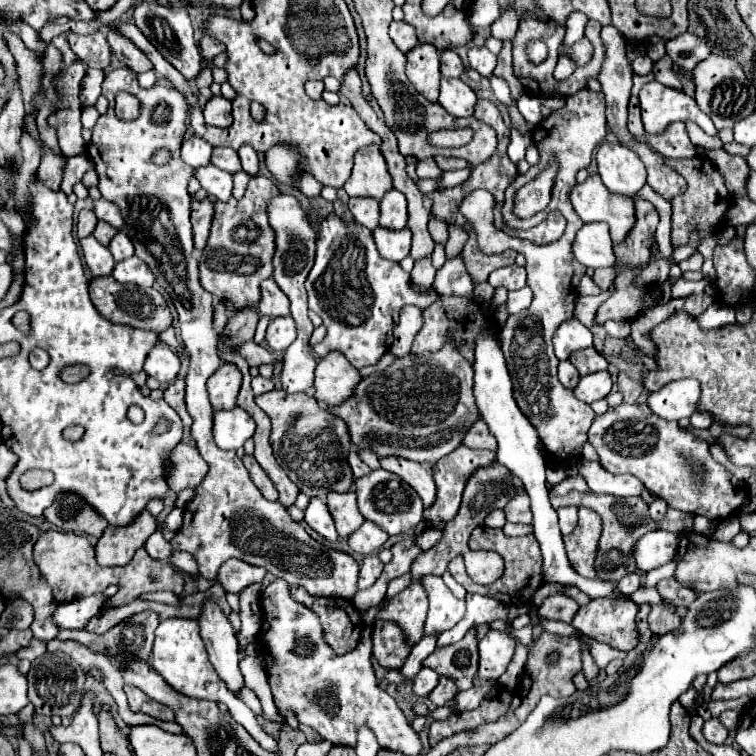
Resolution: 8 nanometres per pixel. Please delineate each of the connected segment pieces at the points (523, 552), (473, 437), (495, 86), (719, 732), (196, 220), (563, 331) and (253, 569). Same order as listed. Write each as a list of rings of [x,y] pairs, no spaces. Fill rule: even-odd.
[[[478,526],[472,532],[472,536],[470,536],[468,546],[474,548],[474,550],[494,550],[494,552],[498,552],[504,558],[504,562],[506,562],[506,570],[504,570],[504,574],[494,584],[480,586],[480,584],[474,584],[474,580],[468,578],[468,574],[464,570],[462,556],[454,558],[448,564],[448,572],[454,576],[454,580],[458,584],[462,584],[466,588],[466,592],[476,592],[476,594],[482,594],[482,596],[490,596],[490,598],[502,600],[506,604],[528,604],[530,598],[534,596],[534,590],[538,590],[538,586],[544,584],[542,582],[542,554],[540,554],[538,540],[532,534],[508,538],[508,536],[504,536],[504,532],[500,528],[492,530],[488,526]]]
[[[478,420],[470,430],[468,434],[464,436],[464,444],[468,448],[474,448],[474,450],[492,450],[496,452],[496,438],[490,434],[488,426],[484,420]]]
[[[492,75],[490,77],[490,84],[491,84],[491,89],[497,100],[507,105],[512,103],[510,89],[505,80]]]
[[[716,718],[706,720],[702,732],[704,732],[704,738],[706,738],[708,742],[712,742],[712,744],[724,744],[724,740],[726,740],[726,736],[728,736],[726,726],[720,724],[720,720],[716,720]]]
[[[208,198],[192,202],[192,232],[194,232],[194,248],[196,250],[202,250],[206,246],[212,216],[214,216],[214,206]]]
[[[570,318],[558,326],[558,330],[552,338],[552,344],[554,344],[556,358],[568,360],[568,356],[574,350],[582,350],[582,348],[592,346],[592,332],[576,318]]]
[[[236,558],[224,562],[224,566],[220,568],[216,580],[222,584],[222,588],[226,592],[242,592],[246,586],[254,584],[254,582],[262,582],[266,576],[266,570],[258,568],[258,566],[250,566],[246,562],[240,562]]]

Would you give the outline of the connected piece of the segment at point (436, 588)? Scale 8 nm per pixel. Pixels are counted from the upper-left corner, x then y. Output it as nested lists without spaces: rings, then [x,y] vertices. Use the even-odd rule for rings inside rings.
[[[440,576],[422,578],[422,586],[430,598],[430,610],[426,620],[426,634],[450,630],[464,616],[464,600],[458,600]]]

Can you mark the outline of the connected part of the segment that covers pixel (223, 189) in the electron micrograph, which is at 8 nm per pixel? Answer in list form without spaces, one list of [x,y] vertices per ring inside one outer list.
[[[214,164],[202,166],[196,170],[196,178],[200,182],[200,186],[216,200],[228,202],[232,196],[232,174],[224,172],[220,168],[216,168]]]

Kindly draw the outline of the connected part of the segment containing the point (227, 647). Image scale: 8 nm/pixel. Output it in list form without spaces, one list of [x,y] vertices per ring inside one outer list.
[[[206,600],[198,622],[214,670],[226,682],[228,690],[232,690],[232,694],[238,694],[244,688],[244,678],[238,668],[238,640],[230,626],[230,620],[222,614],[214,600]]]

